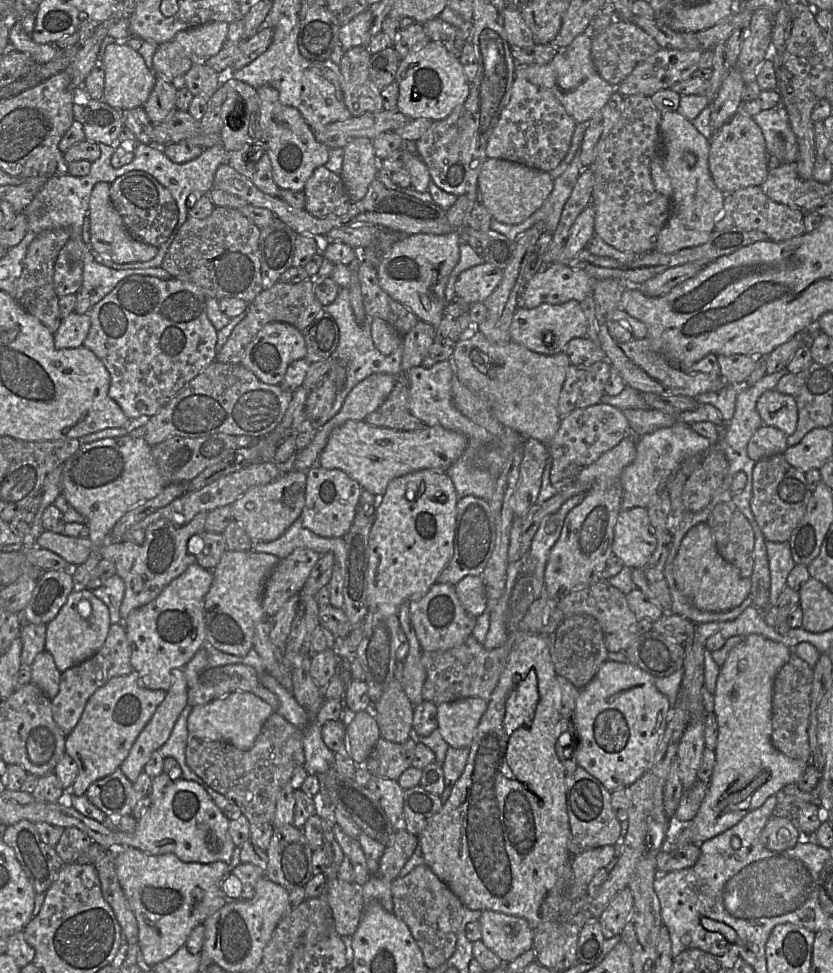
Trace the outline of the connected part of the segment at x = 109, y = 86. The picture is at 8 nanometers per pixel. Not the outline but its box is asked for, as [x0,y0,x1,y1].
[102,40,156,111]

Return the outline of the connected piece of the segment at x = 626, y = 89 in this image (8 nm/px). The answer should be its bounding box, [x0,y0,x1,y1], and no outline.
[616,48,705,97]

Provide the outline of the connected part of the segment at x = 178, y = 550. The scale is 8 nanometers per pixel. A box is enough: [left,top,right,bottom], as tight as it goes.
[99,512,208,622]

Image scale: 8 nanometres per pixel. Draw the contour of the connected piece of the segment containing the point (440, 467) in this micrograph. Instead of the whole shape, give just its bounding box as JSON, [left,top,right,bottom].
[317,420,468,496]

